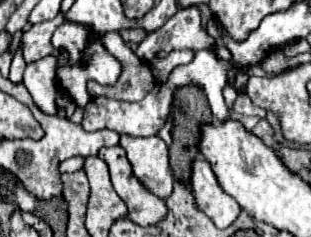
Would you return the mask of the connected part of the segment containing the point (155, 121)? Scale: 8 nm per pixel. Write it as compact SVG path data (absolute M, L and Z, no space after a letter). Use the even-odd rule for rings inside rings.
M156 83L156 87L138 103L116 101L116 99L110 99L110 97L94 97L84 107L82 127L86 131L112 129L120 135L150 137L150 135L156 135L164 127L164 123L166 123L166 119L170 117L170 111L172 111L172 101L174 101L174 89L168 83Z

